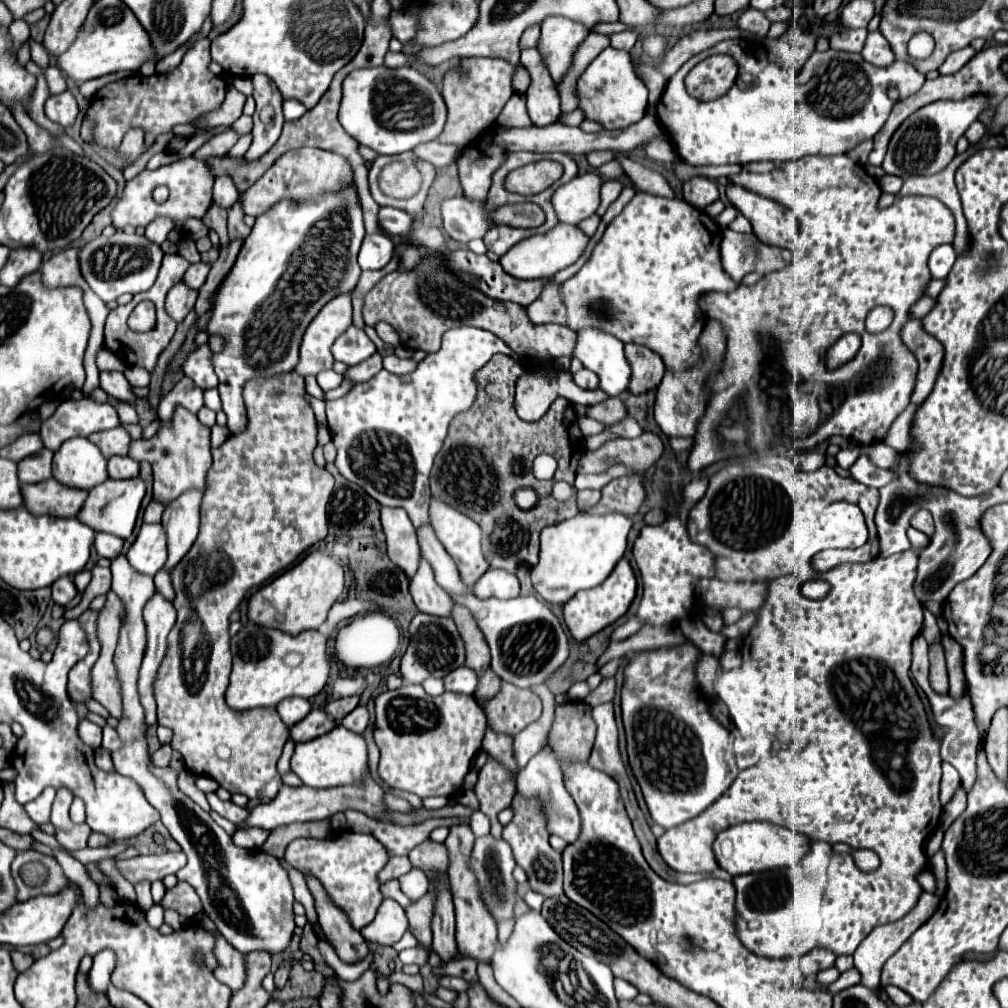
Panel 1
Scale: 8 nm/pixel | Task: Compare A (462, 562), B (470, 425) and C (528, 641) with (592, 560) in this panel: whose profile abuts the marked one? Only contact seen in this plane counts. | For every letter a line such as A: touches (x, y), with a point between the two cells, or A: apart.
A: apart
B: touches (546, 527)
C: touches (545, 601)

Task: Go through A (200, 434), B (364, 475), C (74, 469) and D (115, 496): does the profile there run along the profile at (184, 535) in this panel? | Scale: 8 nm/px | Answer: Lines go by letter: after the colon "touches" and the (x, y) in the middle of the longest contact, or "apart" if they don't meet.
A: touches (184, 491)
B: apart
C: apart
D: apart

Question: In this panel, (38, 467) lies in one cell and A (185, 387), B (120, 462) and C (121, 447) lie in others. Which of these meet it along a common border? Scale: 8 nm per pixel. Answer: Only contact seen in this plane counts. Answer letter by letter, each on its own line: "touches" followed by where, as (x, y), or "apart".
A: apart
B: apart
C: apart

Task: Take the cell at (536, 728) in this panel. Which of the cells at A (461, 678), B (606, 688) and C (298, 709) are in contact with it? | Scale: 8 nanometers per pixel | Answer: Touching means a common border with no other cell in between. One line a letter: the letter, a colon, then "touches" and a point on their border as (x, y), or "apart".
A: apart
B: apart
C: apart

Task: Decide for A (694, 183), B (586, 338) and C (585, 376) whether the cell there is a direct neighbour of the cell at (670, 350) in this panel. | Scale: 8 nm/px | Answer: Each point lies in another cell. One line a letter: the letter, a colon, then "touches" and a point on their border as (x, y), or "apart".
A: touches (691, 204)
B: touches (603, 331)
C: apart

